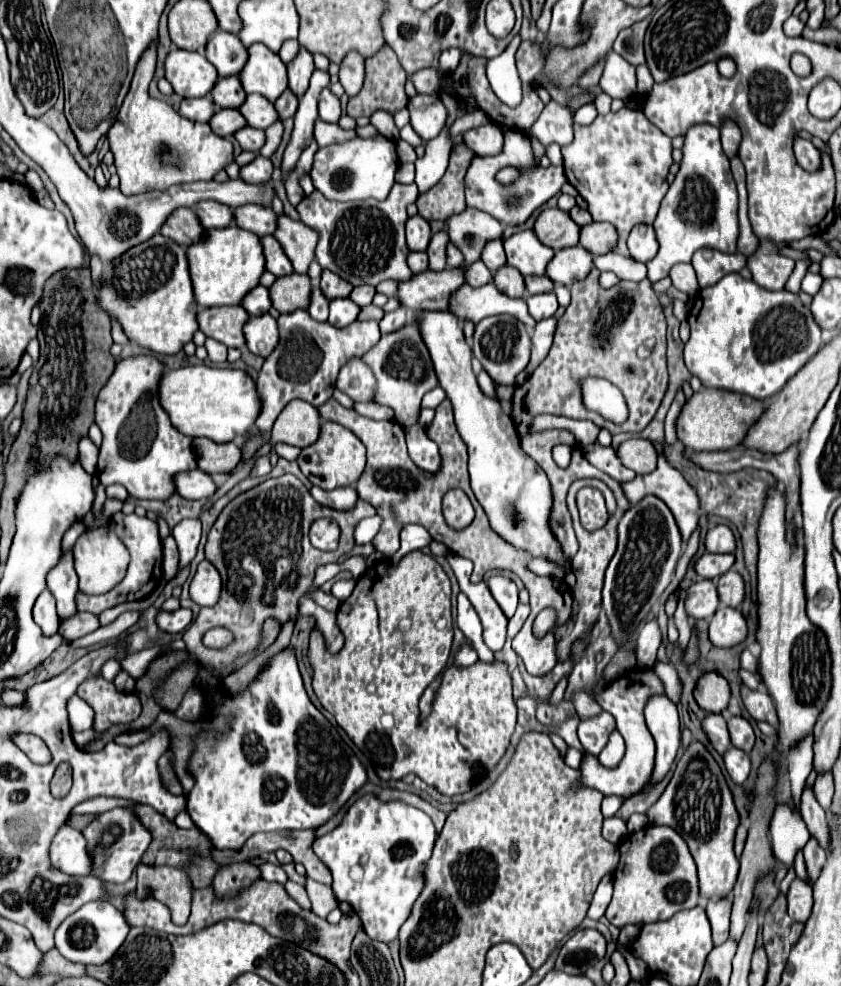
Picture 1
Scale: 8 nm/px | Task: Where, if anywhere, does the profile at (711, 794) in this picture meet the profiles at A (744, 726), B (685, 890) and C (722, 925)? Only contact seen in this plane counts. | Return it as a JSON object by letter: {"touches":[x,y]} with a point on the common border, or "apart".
{"A":"apart","B":{"touches":[688,850]},"C":{"touches":[717,898]}}

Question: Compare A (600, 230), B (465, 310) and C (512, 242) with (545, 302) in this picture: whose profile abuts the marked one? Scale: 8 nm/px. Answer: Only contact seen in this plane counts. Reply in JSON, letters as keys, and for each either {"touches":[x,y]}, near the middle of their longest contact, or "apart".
{"A":"apart","B":{"touches":[528,310]},"C":"apart"}

